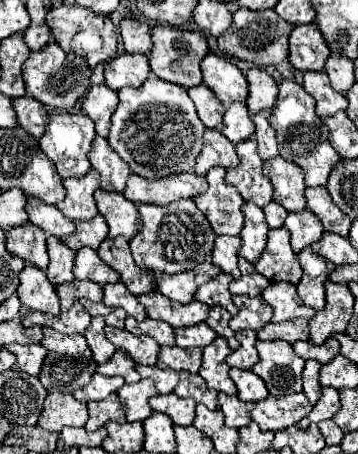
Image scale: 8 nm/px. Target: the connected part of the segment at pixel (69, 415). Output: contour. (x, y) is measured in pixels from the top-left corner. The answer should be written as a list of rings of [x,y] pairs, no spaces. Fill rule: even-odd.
[[[50,393],[46,397],[38,425],[46,431],[60,433],[66,425],[84,427],[86,421],[88,421],[88,409],[84,403],[78,403],[72,395]]]

